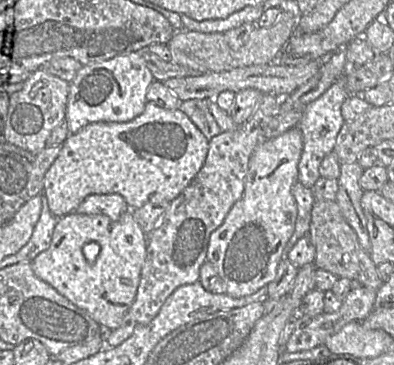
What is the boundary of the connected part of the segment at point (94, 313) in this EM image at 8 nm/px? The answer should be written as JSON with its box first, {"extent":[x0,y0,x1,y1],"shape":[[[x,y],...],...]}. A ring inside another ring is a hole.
{"extent":[31,209,147,331],"shape":[[[128,209],[117,221],[106,215],[69,213],[58,219],[49,248],[31,262],[35,275],[51,285],[72,304],[84,310],[105,331],[118,328],[133,304],[146,258],[147,237]]]}

